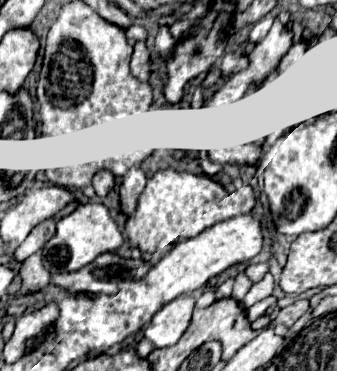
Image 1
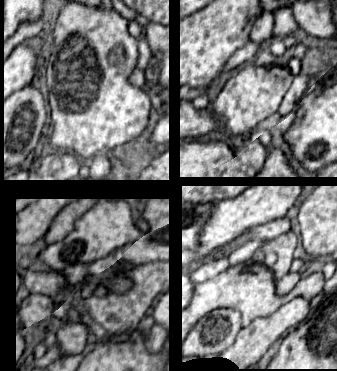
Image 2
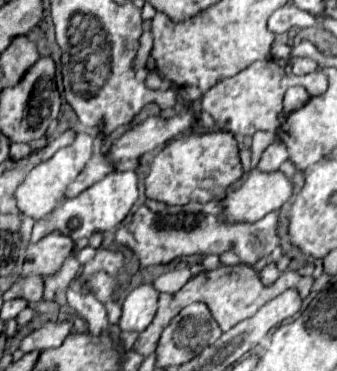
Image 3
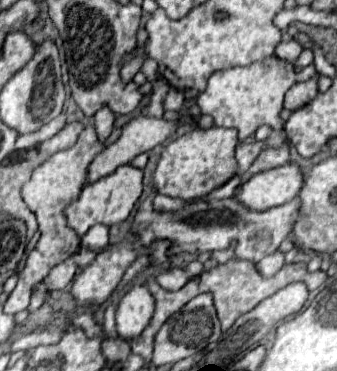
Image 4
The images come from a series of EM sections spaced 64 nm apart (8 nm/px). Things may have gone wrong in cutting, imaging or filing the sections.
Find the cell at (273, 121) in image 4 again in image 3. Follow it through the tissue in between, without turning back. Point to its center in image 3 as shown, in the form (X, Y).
(254, 98)

